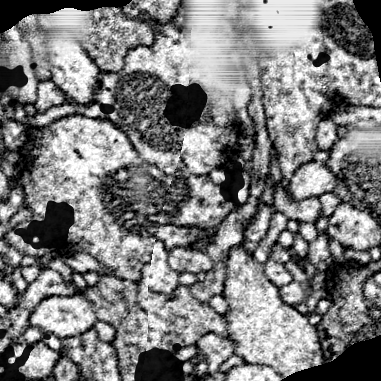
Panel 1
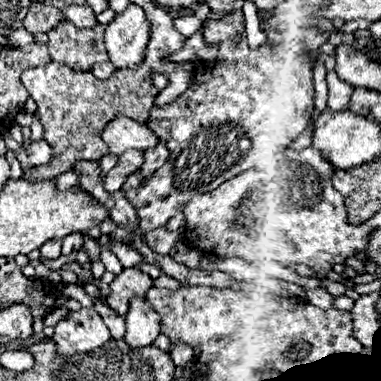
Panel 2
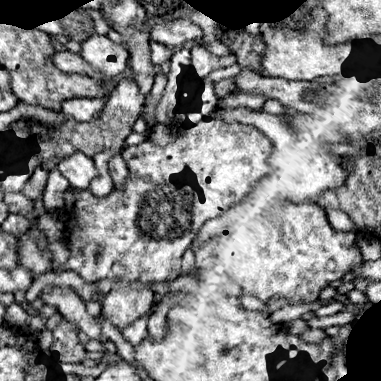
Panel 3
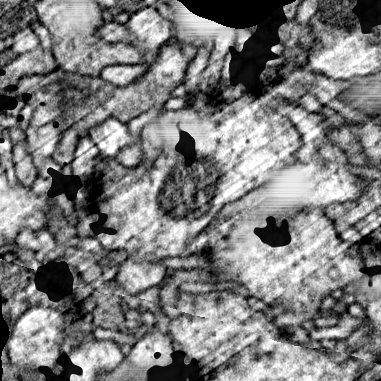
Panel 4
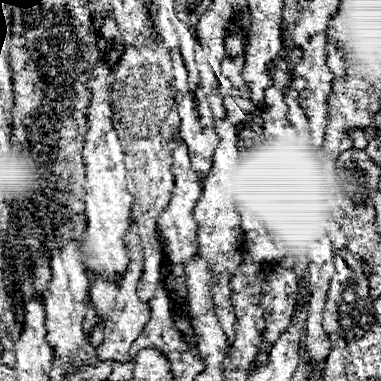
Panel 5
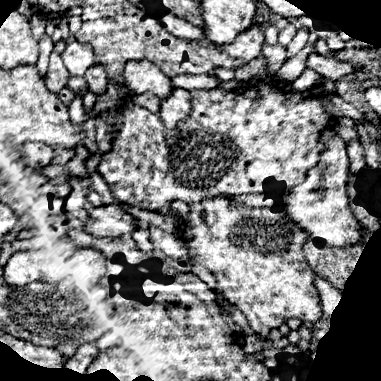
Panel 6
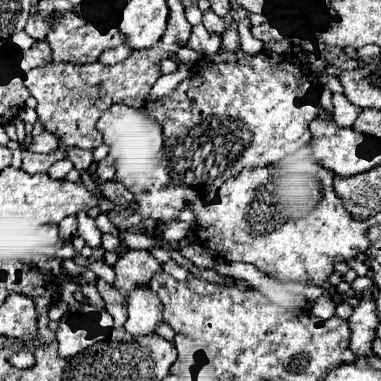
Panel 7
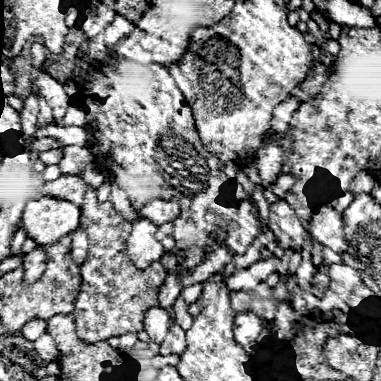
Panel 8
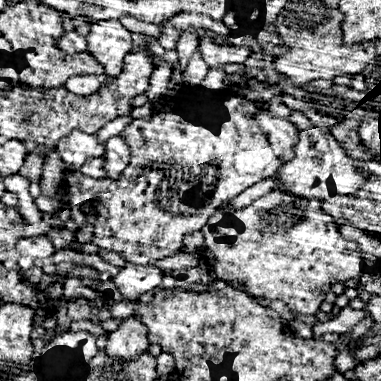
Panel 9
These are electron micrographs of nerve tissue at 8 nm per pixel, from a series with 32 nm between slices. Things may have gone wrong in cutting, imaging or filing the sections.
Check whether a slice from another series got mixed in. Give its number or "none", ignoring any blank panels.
5

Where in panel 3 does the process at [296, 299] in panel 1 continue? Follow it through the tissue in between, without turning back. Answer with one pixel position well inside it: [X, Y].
[4, 280]

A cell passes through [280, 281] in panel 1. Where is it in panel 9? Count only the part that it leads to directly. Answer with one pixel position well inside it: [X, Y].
[61, 239]

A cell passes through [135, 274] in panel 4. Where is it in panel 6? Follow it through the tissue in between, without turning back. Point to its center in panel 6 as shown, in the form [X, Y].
[109, 221]

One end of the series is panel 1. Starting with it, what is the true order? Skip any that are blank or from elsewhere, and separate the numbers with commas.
1, 2, 7, 8, 6, 9, 4, 3

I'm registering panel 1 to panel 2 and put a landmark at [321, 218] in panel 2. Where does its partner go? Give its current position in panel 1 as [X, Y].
[159, 64]

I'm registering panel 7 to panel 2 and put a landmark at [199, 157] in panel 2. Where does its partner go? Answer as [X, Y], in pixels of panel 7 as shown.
[201, 146]

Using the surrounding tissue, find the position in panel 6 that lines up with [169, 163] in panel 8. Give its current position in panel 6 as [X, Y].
[212, 146]

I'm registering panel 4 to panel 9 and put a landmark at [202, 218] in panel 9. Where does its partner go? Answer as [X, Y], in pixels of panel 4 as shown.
[204, 220]

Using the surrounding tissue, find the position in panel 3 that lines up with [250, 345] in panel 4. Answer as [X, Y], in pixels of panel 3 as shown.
[217, 341]

